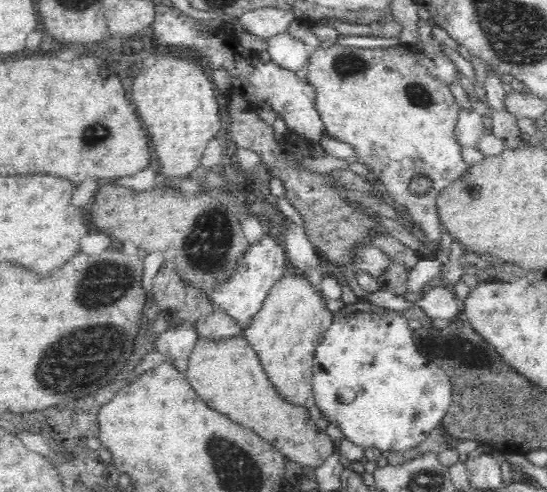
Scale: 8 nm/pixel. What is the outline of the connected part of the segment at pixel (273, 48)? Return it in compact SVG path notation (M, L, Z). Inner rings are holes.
M283 32L267 39L267 51L271 55L271 61L275 64L296 72L301 70L311 57L315 48L303 44L301 40L293 38L291 34Z

